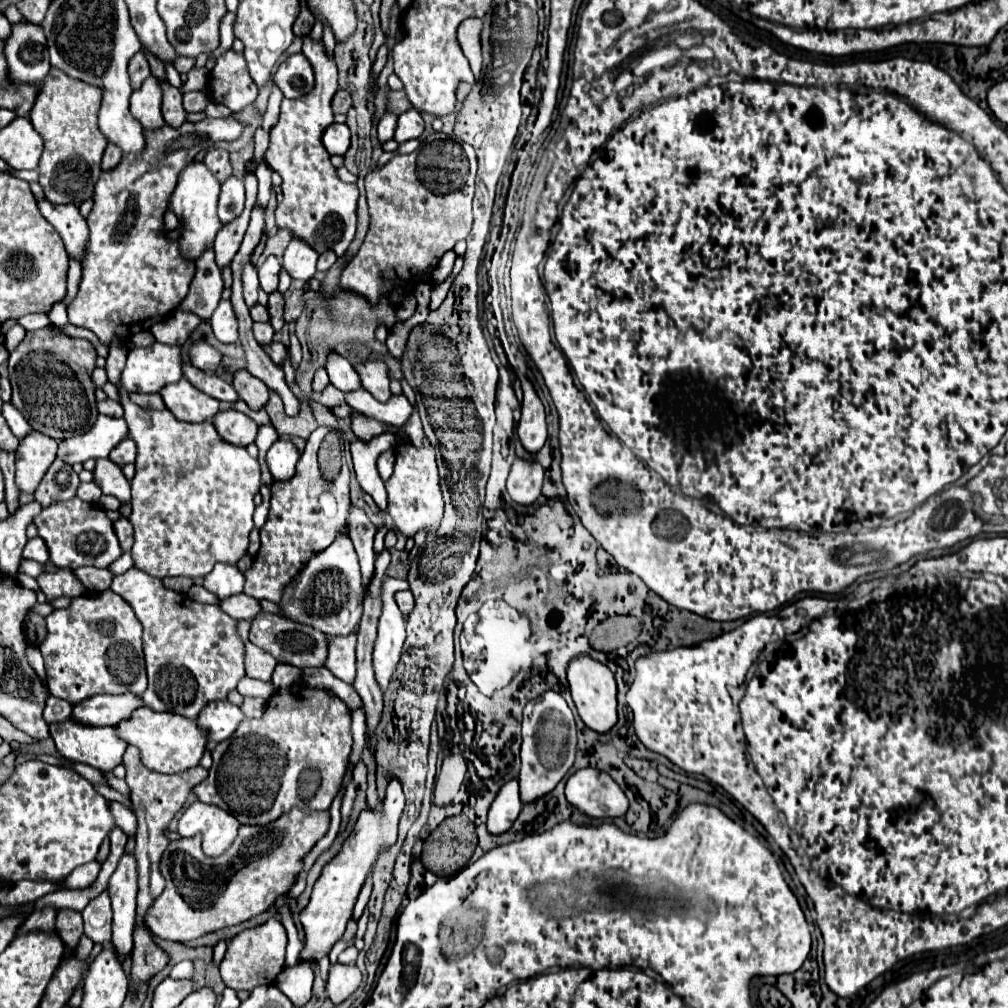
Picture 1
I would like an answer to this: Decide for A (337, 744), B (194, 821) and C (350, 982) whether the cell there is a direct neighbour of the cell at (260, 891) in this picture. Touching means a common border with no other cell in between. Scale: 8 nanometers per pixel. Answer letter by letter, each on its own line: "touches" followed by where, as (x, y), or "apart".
A: touches (282, 814)
B: touches (202, 848)
C: apart

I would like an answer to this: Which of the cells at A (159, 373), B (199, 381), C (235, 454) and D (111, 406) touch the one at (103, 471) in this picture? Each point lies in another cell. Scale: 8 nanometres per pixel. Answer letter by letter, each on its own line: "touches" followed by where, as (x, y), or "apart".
A: apart
B: apart
C: touches (130, 491)
D: apart

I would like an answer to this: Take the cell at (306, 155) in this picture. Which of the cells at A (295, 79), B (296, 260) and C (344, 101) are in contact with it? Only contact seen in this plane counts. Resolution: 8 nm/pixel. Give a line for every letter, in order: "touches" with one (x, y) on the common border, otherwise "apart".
A: touches (313, 74)
B: touches (308, 243)
C: touches (332, 97)

